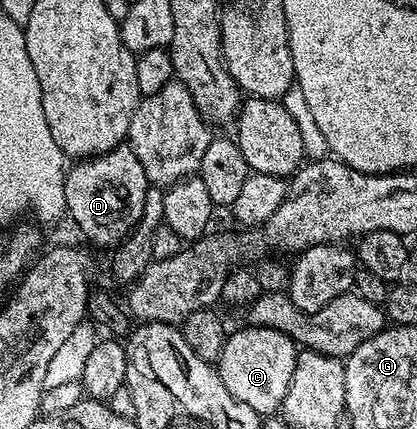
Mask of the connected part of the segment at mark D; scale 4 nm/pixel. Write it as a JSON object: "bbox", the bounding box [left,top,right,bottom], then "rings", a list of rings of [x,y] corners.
{"bbox":[64,147,143,249],"rings":[[[117,147],[73,162],[64,176],[64,205],[76,227],[96,247],[116,249],[127,238],[143,207],[120,207],[120,150]]]}

